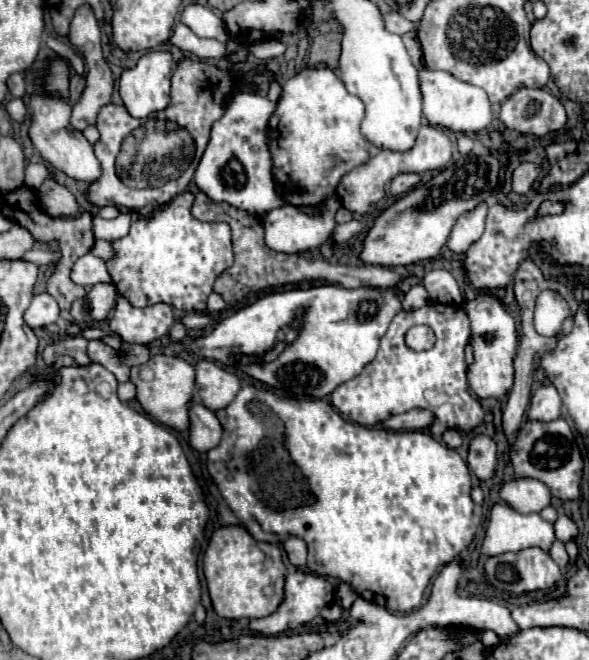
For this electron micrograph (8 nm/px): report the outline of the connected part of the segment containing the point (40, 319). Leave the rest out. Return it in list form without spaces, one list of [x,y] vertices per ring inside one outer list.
[[[40,292],[34,296],[30,308],[24,314],[24,320],[30,328],[40,328],[40,326],[48,326],[52,322],[56,322],[60,318],[60,308],[58,302],[48,294],[48,292]]]

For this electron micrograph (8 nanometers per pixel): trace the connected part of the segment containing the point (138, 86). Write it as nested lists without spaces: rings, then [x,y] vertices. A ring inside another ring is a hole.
[[[152,50],[152,52],[146,52],[144,56],[140,56],[140,60],[136,62],[134,68],[128,68],[128,70],[122,72],[118,92],[120,92],[122,100],[124,100],[124,106],[126,106],[130,116],[148,118],[148,114],[160,112],[160,110],[164,110],[164,106],[168,106],[172,66],[174,66],[174,62],[172,62],[170,52]]]

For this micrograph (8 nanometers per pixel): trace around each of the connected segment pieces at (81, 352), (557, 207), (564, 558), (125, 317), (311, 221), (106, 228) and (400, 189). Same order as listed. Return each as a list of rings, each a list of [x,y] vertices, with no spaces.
[[[68,336],[68,338],[62,338],[60,342],[52,344],[52,346],[46,346],[42,352],[42,358],[44,358],[48,368],[54,366],[56,356],[60,356],[60,354],[72,356],[78,366],[88,366],[90,358],[86,354],[86,346],[88,346],[88,340],[84,340],[82,336]]]
[[[546,200],[540,204],[538,208],[538,216],[548,216],[548,214],[560,214],[560,210],[564,210],[566,202],[552,202],[552,200]]]
[[[554,540],[554,544],[552,544],[552,548],[548,550],[548,554],[550,554],[550,558],[552,558],[558,566],[566,566],[566,564],[568,564],[568,554],[566,554],[564,544],[562,544],[560,540]]]
[[[118,298],[110,330],[128,344],[150,344],[168,333],[172,326],[172,308],[168,304],[154,304],[148,308],[134,308],[126,298]]]
[[[337,195],[328,198],[314,214],[308,214],[296,206],[280,206],[268,212],[264,218],[264,230],[266,230],[266,246],[274,252],[284,254],[302,254],[314,248],[320,248],[324,244],[334,244],[334,228],[336,228],[336,211],[341,207]]]
[[[124,212],[114,220],[102,220],[94,216],[94,236],[104,238],[104,240],[124,238],[130,230],[130,222],[132,222],[132,212]]]
[[[400,174],[400,176],[396,176],[396,178],[392,180],[392,184],[390,184],[390,194],[398,198],[398,196],[410,192],[418,182],[420,182],[420,176],[418,176],[418,174]]]

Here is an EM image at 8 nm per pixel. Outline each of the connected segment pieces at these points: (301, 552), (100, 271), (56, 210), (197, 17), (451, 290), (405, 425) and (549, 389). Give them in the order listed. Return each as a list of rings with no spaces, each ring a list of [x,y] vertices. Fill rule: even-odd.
[[[296,536],[288,538],[284,542],[284,550],[288,554],[288,560],[294,566],[298,566],[298,568],[304,568],[306,566],[306,542],[302,538],[296,538]]]
[[[92,252],[80,256],[72,268],[72,280],[80,286],[94,286],[98,282],[110,282],[106,264]]]
[[[48,178],[38,188],[38,192],[40,192],[40,200],[46,206],[50,216],[78,216],[80,214],[76,196],[66,186],[60,186],[56,180]]]
[[[198,4],[186,6],[180,20],[200,38],[214,38],[214,40],[220,40],[220,42],[228,40],[224,20],[220,18],[218,12],[214,12],[210,8],[202,8]]]
[[[445,269],[428,272],[422,282],[434,302],[440,300],[442,304],[456,304],[456,306],[464,302],[455,278]]]
[[[410,410],[404,414],[396,414],[382,422],[382,428],[388,430],[426,430],[432,422],[432,414],[428,410]]]
[[[552,384],[540,386],[532,394],[530,408],[528,408],[528,418],[530,420],[540,420],[540,422],[552,422],[552,420],[560,418],[560,410],[562,410],[562,400],[560,400],[556,388]]]

